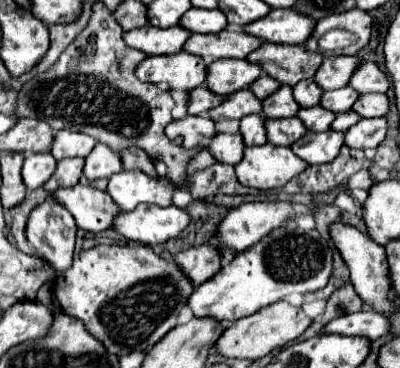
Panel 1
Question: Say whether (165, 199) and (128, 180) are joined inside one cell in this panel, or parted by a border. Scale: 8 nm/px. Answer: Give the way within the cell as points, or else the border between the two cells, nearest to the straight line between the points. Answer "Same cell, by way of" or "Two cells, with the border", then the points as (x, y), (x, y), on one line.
Same cell, by way of (149, 188)

